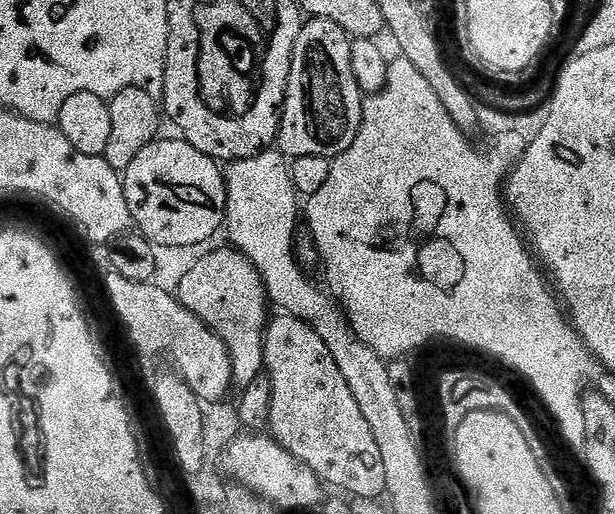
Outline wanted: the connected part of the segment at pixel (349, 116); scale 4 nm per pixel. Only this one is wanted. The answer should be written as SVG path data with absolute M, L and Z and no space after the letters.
M313 17L304 20L301 35L297 35L297 43L293 47L287 97L283 100L283 111L279 119L278 152L291 159L301 155L321 155L334 159L349 151L361 127L365 100L365 94L359 89L353 75L351 43L352 38L348 37L346 31L329 19Z

